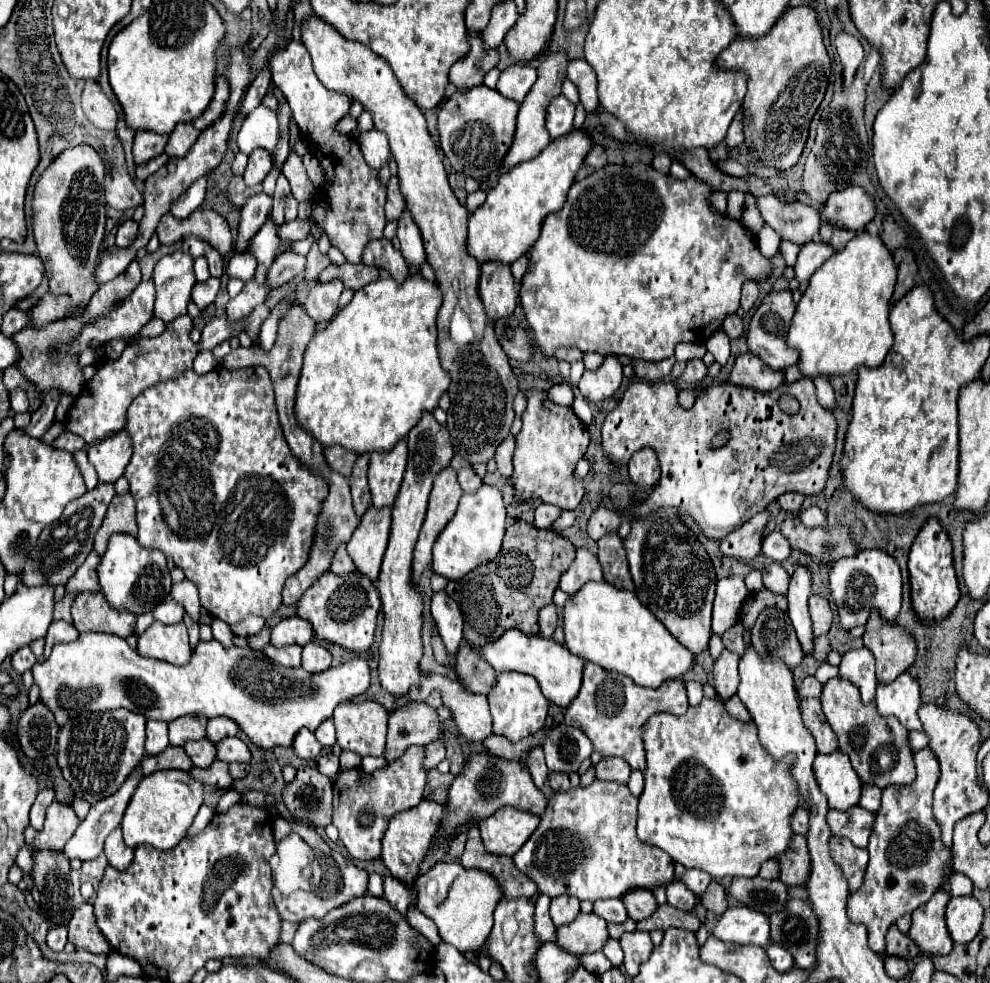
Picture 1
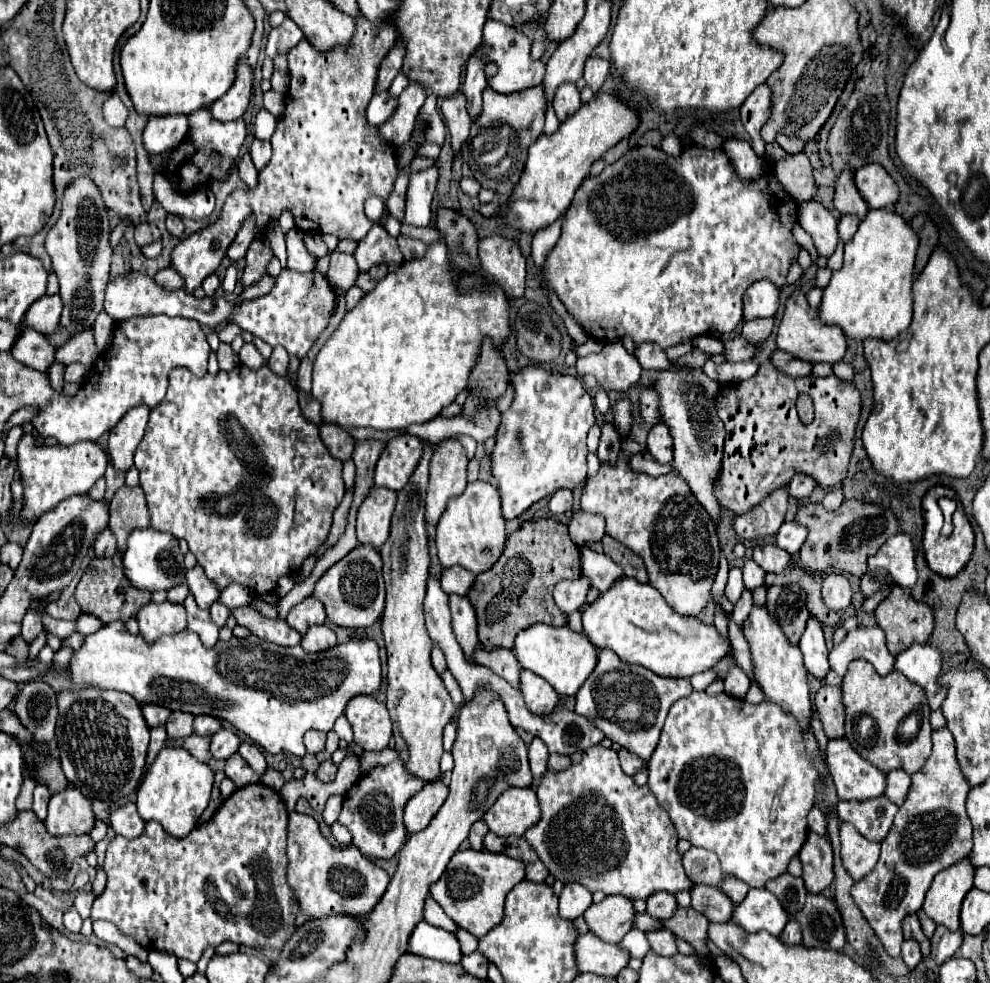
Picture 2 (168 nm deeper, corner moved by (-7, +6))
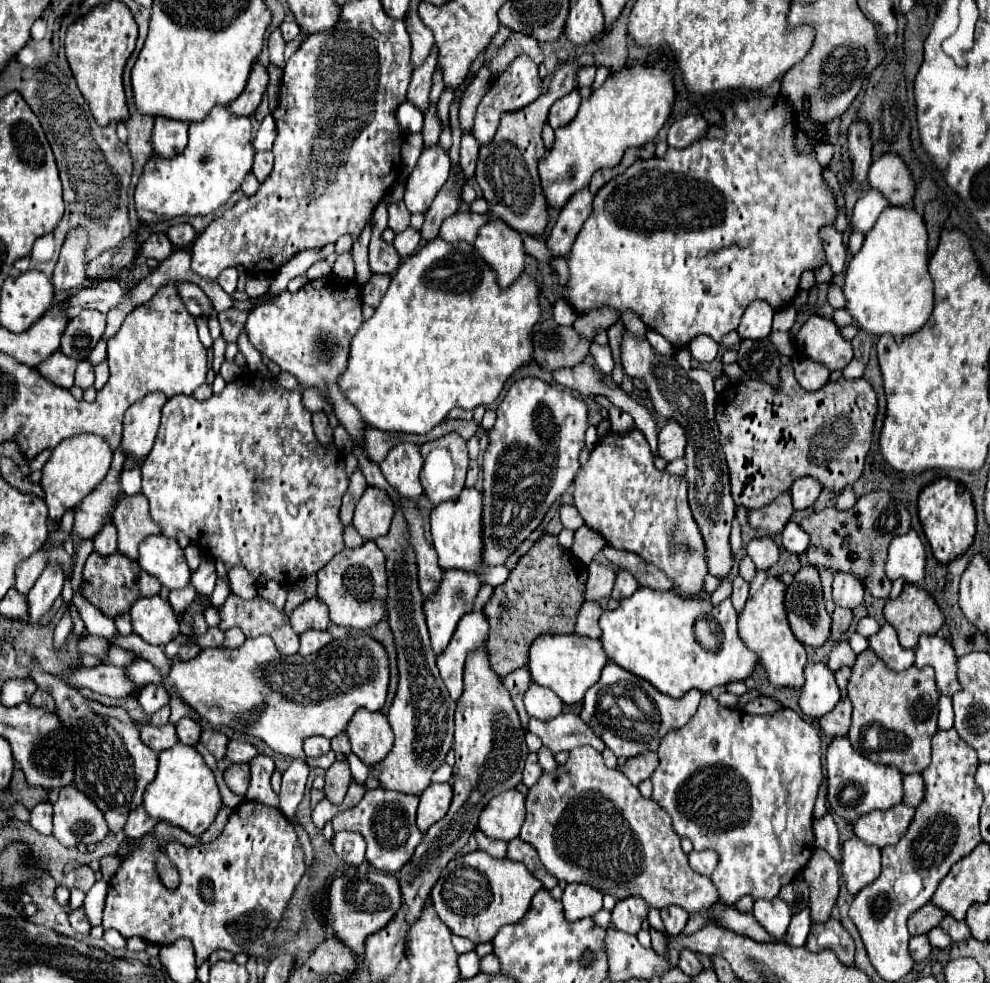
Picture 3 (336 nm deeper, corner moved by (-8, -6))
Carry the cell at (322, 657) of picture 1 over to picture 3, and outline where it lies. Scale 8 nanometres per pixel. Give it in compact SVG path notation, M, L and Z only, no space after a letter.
M309 629L301 635L301 647L299 647L299 653L301 655L311 655L319 649L323 649L323 645L329 645L331 643L331 635L327 631L317 631L317 629Z

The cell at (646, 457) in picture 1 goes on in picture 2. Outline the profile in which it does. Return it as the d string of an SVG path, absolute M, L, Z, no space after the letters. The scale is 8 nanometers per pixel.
M654 425L648 433L648 443L646 443L648 453L662 465L672 463L672 445L670 445L670 431L666 425Z

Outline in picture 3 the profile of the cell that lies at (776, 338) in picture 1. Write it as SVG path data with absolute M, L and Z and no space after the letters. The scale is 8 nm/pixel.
M811 315L809 321L801 327L797 335L797 345L819 363L827 365L831 371L845 369L853 359L851 341L839 335L839 329L833 321L819 315Z

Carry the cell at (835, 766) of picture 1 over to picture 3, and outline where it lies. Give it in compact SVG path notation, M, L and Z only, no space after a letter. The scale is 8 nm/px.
M835 737L829 743L825 751L825 773L829 785L827 799L831 811L849 823L875 809L885 811L903 801L903 773L893 765L879 765L869 757L857 753L847 737Z

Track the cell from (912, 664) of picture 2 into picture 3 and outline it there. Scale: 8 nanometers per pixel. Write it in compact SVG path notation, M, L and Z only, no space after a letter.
M921 635L915 651L915 665L919 669L925 665L931 665L935 669L939 693L955 695L961 689L961 683L957 679L957 655L947 639L941 639L939 635Z

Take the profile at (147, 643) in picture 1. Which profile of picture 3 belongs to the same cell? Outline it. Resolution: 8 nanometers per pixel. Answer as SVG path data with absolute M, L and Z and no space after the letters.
M159 595L139 597L137 601L133 601L129 615L133 633L151 645L163 647L179 635L177 615L171 609L171 605Z

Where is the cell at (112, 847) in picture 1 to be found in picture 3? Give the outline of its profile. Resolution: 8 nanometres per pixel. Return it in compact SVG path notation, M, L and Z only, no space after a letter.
M137 807L135 811L129 813L127 825L125 825L125 833L129 839L141 839L143 835L147 835L159 821L155 821L153 817L147 815L145 807Z

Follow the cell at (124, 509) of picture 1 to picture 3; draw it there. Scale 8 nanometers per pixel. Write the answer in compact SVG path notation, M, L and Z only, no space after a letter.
M135 493L135 495L129 495L129 497L125 495L119 501L117 509L113 511L113 523L115 523L117 531L119 531L119 551L125 553L133 561L137 561L137 557L139 557L139 543L149 535L159 535L161 533L161 527L151 519L149 501L147 501L147 497L143 493Z

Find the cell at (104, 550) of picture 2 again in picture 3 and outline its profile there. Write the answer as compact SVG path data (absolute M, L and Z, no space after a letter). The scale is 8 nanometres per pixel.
M113 523L105 525L93 539L95 551L101 555L111 555L117 551L117 529Z

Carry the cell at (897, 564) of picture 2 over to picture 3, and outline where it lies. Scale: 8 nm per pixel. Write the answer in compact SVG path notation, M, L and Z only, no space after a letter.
M915 529L899 535L889 545L887 577L903 577L907 583L921 583L925 575L925 545Z

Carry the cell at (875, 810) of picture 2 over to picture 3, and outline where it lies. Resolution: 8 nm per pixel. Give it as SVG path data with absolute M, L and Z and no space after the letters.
M901 803L887 811L875 811L867 817L861 817L857 823L853 823L853 829L855 835L867 841L869 845L887 847L887 845L895 845L895 841L899 841L907 833L913 815L915 809Z

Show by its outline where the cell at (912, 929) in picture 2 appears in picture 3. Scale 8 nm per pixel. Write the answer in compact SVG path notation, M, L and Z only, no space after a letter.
M927 901L927 905L923 905L917 913L913 913L909 917L909 933L929 933L929 929L939 927L941 919L943 919L943 909L939 909L937 905L931 905L933 901Z

